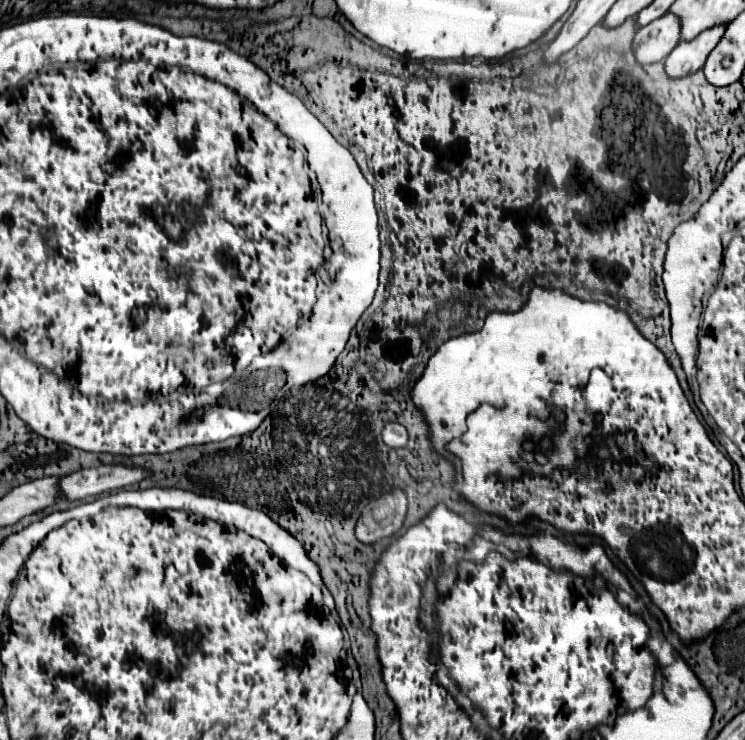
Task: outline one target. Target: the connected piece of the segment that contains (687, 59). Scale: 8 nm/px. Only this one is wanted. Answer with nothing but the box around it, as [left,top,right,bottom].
[666,25,726,77]

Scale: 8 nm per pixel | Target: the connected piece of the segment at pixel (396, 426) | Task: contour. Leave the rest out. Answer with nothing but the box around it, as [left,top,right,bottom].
[382,423,408,449]

